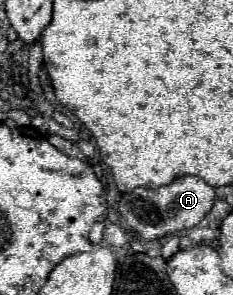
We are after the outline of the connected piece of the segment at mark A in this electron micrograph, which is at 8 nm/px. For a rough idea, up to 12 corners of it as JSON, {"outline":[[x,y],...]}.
{"outline":[[196,175],[124,193],[118,211],[142,239],[196,227],[214,187]]}

